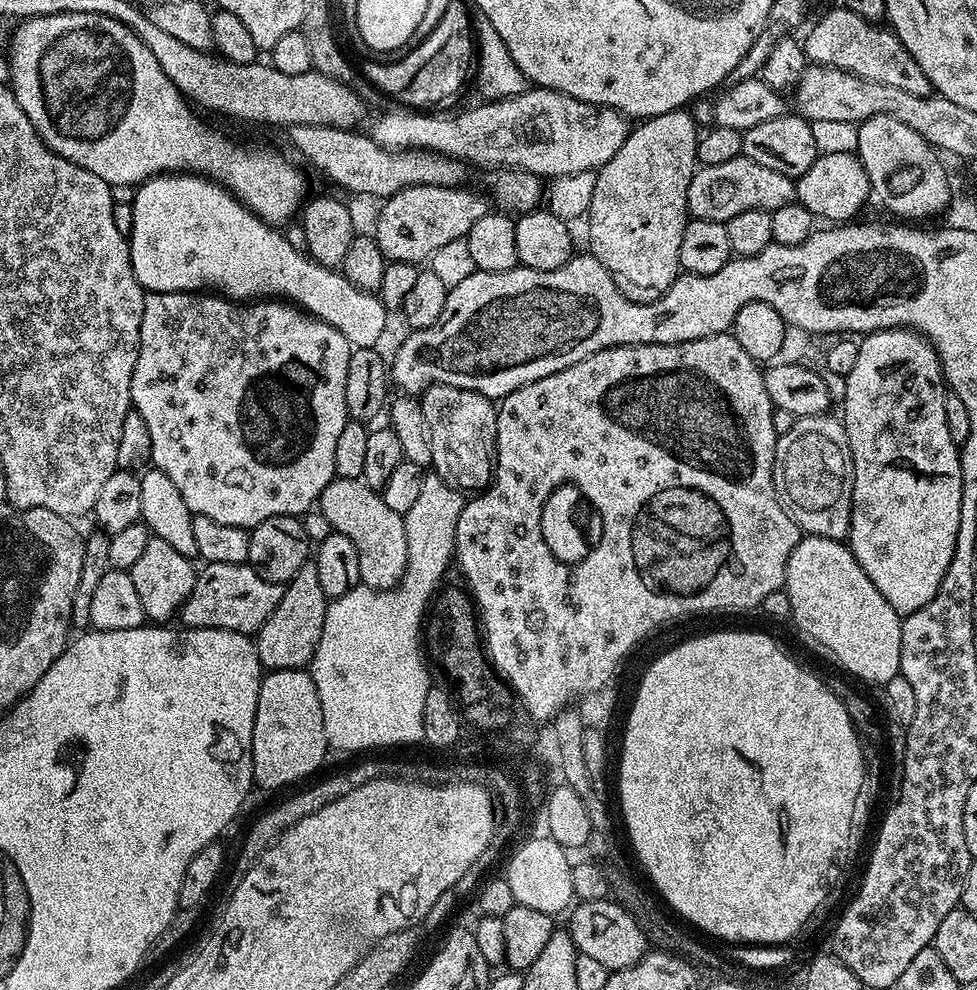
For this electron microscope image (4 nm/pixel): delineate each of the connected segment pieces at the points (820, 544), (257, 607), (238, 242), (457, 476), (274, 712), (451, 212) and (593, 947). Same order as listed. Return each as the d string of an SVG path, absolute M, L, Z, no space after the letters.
M805 535L794 546L788 559L783 591L790 598L791 623L796 623L814 643L821 644L850 675L877 686L886 685L890 678L900 675L901 613L882 598L847 543Z
M205 563L199 569L196 585L180 607L178 620L186 628L221 628L245 634L255 634L270 618L278 606L284 588L274 582L266 582L248 564Z
M165 174L145 180L143 184L135 189L135 192L136 197L131 197L130 200L132 213L134 214L134 226L128 241L128 249L130 250L130 262L134 266L134 278L138 278L138 282L144 288L145 293L199 292L204 294L209 292L237 302L260 302L265 298L279 298L281 301L291 302L296 307L303 308L309 316L317 316L322 322L334 326L334 330L341 332L352 343L353 349L376 348L379 345L379 340L383 338L384 331L388 328L388 316L390 316L389 309L385 308L383 302L380 301L379 295L362 291L344 277L343 271L322 266L317 260L292 246L279 227L268 224L260 216L255 216L240 199L232 195L227 188L223 188L221 184L209 180L206 176L195 174Z
M432 384L419 399L430 422L433 439L431 467L435 475L442 477L450 487L468 494L487 488L494 475L497 405L474 390L449 384Z
M294 670L269 671L260 681L258 706L254 718L252 735L252 779L264 788L288 788L307 776L312 776L320 768L324 755L330 752L328 735L324 729L324 711L318 698L318 690L312 681L311 671Z
M410 186L387 197L381 203L384 205L380 208L374 231L374 239L385 260L420 266L423 260L431 261L436 252L442 250L442 246L463 241L474 224L489 215L489 201L481 196L471 192L468 186Z
M615 899L582 900L571 909L571 912L572 921L566 925L566 928L576 944L576 951L579 955L595 958L598 962L602 962L602 966L615 970L634 966L634 962L638 962L643 958L644 953L649 951L650 941L648 937L644 935L644 931L640 929L636 919L621 904L616 903Z

